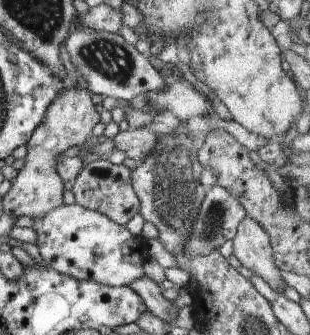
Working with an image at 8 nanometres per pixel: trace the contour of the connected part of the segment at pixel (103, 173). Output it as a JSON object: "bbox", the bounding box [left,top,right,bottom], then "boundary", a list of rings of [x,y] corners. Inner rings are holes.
{"bbox":[72,157,139,226],"boundary":[[[105,157],[87,159],[80,172],[72,180],[74,204],[79,207],[98,211],[113,223],[124,226],[136,213],[139,213],[139,200],[131,183],[131,171],[123,164],[109,163]]]}

